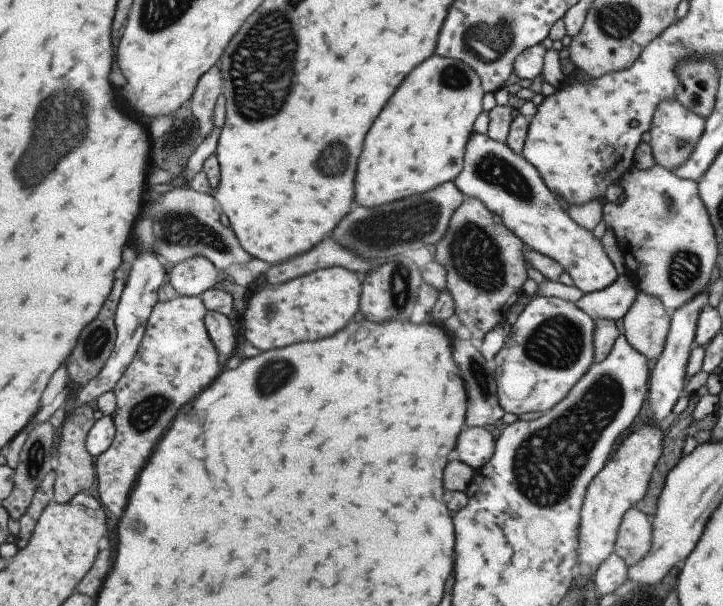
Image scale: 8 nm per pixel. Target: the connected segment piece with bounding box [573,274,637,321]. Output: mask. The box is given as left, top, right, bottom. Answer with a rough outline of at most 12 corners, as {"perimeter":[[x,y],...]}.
{"perimeter":[[619,275],[609,287],[573,303],[592,319],[615,321],[627,312],[634,282]]}

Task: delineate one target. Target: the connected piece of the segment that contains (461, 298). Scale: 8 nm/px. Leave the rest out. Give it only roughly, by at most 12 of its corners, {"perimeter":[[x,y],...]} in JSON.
{"perimeter":[[466,197],[434,258],[476,343],[530,278],[526,247]]}

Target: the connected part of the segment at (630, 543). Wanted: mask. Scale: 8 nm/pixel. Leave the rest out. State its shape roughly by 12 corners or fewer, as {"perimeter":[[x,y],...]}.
{"perimeter":[[637,508],[621,519],[613,545],[631,566],[648,553],[652,528]]}

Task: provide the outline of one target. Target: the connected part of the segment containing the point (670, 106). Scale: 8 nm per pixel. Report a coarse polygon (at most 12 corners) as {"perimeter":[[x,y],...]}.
{"perimeter":[[677,101],[654,110],[649,146],[673,171],[692,153],[704,118]]}

